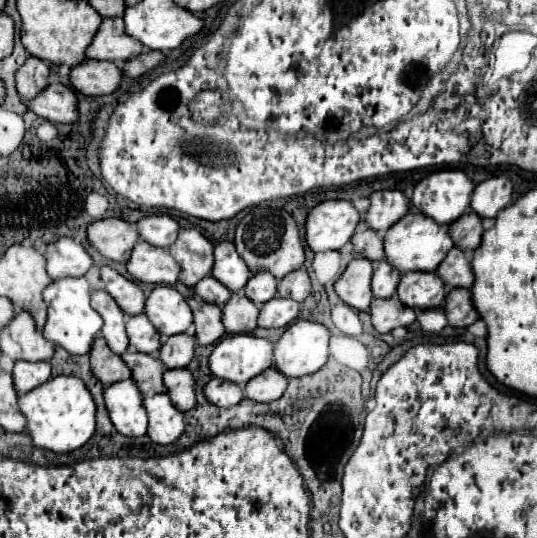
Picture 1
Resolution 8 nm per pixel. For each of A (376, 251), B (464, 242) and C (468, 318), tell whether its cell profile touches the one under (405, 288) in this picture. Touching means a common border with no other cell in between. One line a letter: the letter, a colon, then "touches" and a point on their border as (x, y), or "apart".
A: apart
B: apart
C: touches (445, 297)

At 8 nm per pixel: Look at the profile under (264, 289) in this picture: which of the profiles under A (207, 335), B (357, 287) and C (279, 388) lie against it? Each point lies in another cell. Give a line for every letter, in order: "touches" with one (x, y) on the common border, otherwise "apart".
A: apart
B: apart
C: apart

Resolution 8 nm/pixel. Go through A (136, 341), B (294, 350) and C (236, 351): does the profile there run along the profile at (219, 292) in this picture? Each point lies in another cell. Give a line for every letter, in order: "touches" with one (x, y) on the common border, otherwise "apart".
A: apart
B: apart
C: apart

